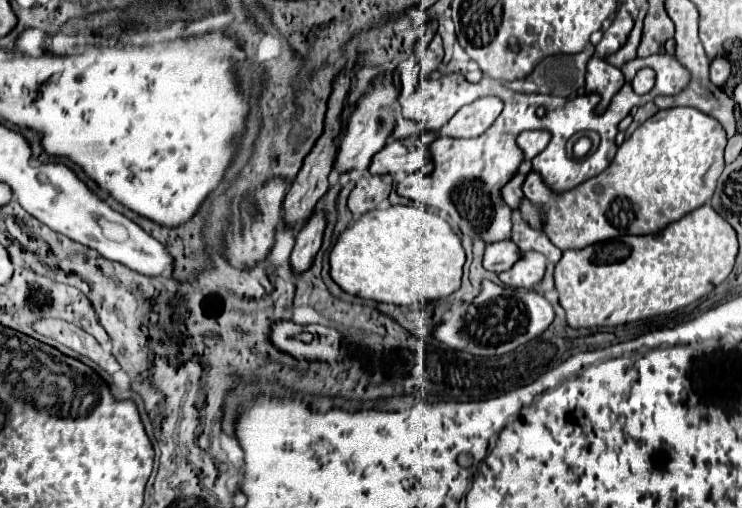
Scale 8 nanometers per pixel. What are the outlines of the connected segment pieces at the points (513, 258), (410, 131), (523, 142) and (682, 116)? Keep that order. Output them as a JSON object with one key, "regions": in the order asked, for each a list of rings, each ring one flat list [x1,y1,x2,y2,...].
{"regions":[[[498,241,498,243,486,245,482,265,488,271,502,273,510,269,518,261,518,257,520,257,520,249,512,241]],[[398,117,396,119,396,125,394,125,392,139,406,139,406,137,416,135,416,133,420,133,420,125,416,121,408,121,408,119]],[[522,131,518,137,518,147,524,151,526,159,534,159,538,153,542,153,548,145,548,133,542,131]],[[690,107,658,111,626,139,608,169,578,187,552,193,538,173,524,181,524,195,544,213,542,231,562,251,582,249,620,235,648,235,710,201,724,169,724,129]]]}

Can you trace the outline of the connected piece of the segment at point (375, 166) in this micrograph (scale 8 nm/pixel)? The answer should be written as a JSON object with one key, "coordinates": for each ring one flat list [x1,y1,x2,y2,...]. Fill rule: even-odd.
{"coordinates":[[390,141,372,157,368,171,374,175,382,175,382,173,394,175,406,167,408,163,406,157,408,157,408,149,402,145,402,141]]}

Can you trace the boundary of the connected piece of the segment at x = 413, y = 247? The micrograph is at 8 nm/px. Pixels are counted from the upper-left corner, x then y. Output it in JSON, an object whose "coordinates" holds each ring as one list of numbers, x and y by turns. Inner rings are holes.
{"coordinates":[[392,205,364,213,338,237,330,251,330,277,350,295,412,305,454,293,460,287,464,261,460,237,442,217,414,205]]}

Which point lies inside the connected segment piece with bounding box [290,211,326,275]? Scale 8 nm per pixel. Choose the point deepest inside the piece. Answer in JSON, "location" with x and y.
{"location":[308,242]}

